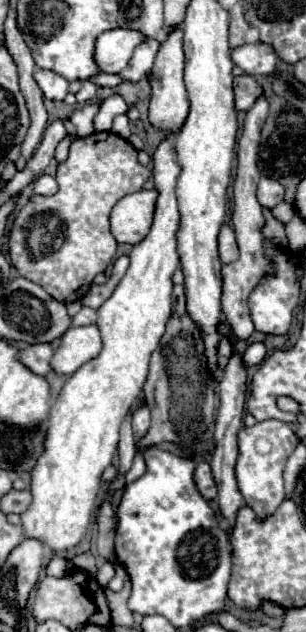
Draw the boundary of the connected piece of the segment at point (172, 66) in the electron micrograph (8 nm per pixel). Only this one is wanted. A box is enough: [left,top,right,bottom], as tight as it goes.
[149,30,189,134]

